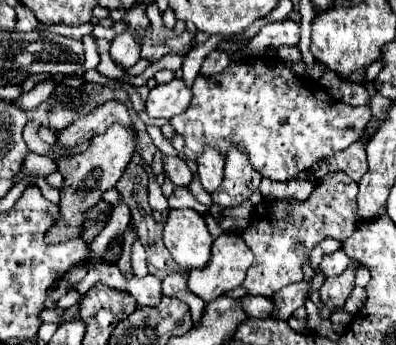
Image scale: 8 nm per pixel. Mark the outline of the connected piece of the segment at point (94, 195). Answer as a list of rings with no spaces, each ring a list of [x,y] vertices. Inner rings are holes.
[[[113,124],[103,134],[95,136],[85,152],[57,162],[59,170],[65,178],[65,182],[61,186],[61,200],[57,202],[61,220],[57,220],[55,226],[51,226],[49,230],[59,230],[59,236],[47,234],[45,242],[55,244],[55,242],[69,242],[69,238],[77,238],[77,234],[81,232],[81,226],[85,222],[85,214],[89,210],[93,210],[93,206],[97,206],[103,192],[111,190],[117,184],[117,180],[121,178],[133,152],[135,152],[133,134],[129,132],[129,128],[125,128],[121,124]]]

